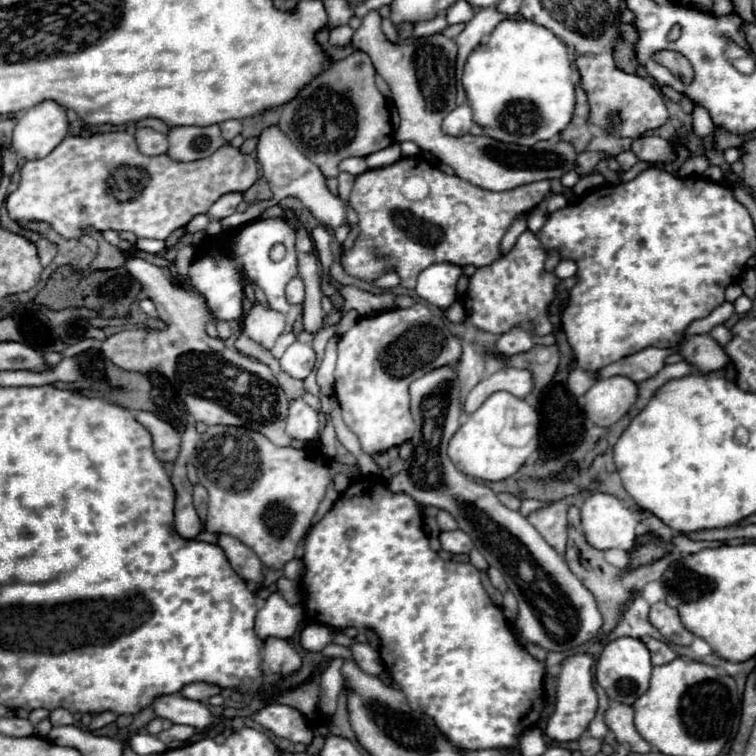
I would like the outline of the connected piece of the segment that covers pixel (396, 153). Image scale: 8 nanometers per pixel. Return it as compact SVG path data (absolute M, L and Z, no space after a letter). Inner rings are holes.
M393 143L393 145L389 145L385 151L383 151L383 161L379 163L369 163L369 167L375 167L375 169L379 169L379 167L387 167L387 165L391 165L391 163L395 163L397 159L401 159L401 149L399 149L399 143Z

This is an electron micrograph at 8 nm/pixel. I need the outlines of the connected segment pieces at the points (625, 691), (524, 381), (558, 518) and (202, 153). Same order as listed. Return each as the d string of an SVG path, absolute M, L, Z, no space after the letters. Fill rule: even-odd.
M619 637L609 641L603 653L599 655L597 667L595 667L595 679L605 689L609 699L625 705L633 705L641 695L645 695L645 691L649 691L651 671L653 671L653 663L645 643L635 637Z
M503 367L473 387L473 391L465 399L465 411L473 413L489 395L497 391L507 391L523 399L529 395L531 389L533 389L533 377L529 371L515 369L515 367Z
M575 495L575 497L565 497L561 501L555 501L553 505L549 505L547 509L539 509L533 511L527 519L529 523L543 535L543 539L557 549L561 555L565 555L565 547L567 547L567 521L565 521L565 513L571 505L579 505L579 501L583 501L585 495Z
M219 125L209 127L173 127L169 131L169 155L177 161L195 161L215 153L225 141Z

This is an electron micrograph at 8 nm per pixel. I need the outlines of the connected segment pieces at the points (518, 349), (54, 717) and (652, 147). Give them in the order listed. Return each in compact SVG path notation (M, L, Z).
M513 329L505 335L501 335L495 341L495 349L503 355L517 355L517 353L525 353L533 347L533 339L525 329Z
M55 709L51 713L51 723L53 725L71 725L71 723L75 723L75 719L71 717L71 713L67 709Z
M641 137L637 141L633 141L633 153L643 159L649 167L657 165L657 163L669 163L673 161L675 155L675 147L663 139L663 137Z

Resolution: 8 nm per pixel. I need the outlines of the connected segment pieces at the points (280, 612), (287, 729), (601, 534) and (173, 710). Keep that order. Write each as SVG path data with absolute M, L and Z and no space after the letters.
M273 593L267 601L265 607L257 613L257 621L255 621L255 633L259 639L269 639L269 637L277 637L277 639L289 639L295 629L299 619L303 617L303 609L301 605L291 607L281 593Z
M273 703L263 707L257 715L253 715L253 719L273 733L291 733L291 741L299 741L303 745L311 745L313 741L313 731L307 719L295 707Z
M593 493L583 501L581 507L581 525L587 537L587 543L597 549L623 549L631 551L635 547L635 529L639 525L639 517L635 511L623 505L615 495L609 493Z
M181 693L157 697L153 703L153 711L157 713L157 717L169 719L173 723L191 725L199 731L213 725L213 713L209 711L209 707L201 701L185 699Z

